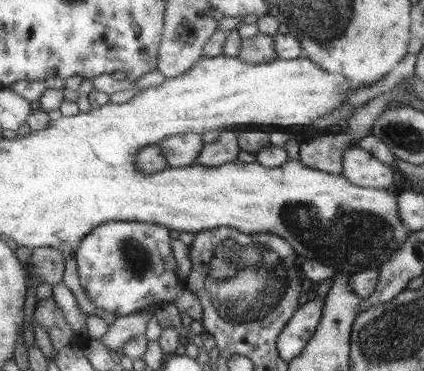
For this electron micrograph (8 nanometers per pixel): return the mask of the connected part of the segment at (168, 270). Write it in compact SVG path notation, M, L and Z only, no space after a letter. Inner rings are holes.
M113 221L102 224L83 239L83 244L75 253L85 292L98 308L119 317L132 315L154 306L174 304L180 313L187 313L194 320L203 320L205 315L203 302L188 285L184 285L178 273L174 240L172 229L165 225L141 221Z

